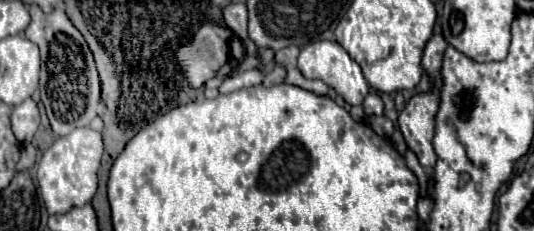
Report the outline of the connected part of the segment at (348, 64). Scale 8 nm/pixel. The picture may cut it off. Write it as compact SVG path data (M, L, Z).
M312 41L308 43L300 55L298 55L298 69L308 79L322 79L326 85L334 87L336 93L340 93L346 103L350 105L362 105L362 101L368 95L368 83L360 71L360 65L350 59L350 55L336 43L336 41Z

